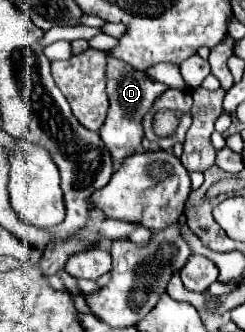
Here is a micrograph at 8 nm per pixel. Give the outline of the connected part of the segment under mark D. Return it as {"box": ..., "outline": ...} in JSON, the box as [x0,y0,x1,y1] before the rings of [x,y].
{"box":[101,53,167,169],"outline":[[[107,53],[107,95],[109,95],[109,115],[101,127],[101,139],[113,157],[113,169],[119,169],[121,161],[141,147],[143,141],[143,117],[151,111],[153,103],[167,91],[167,85],[147,77],[143,71],[133,69],[131,65],[117,61]]]}

